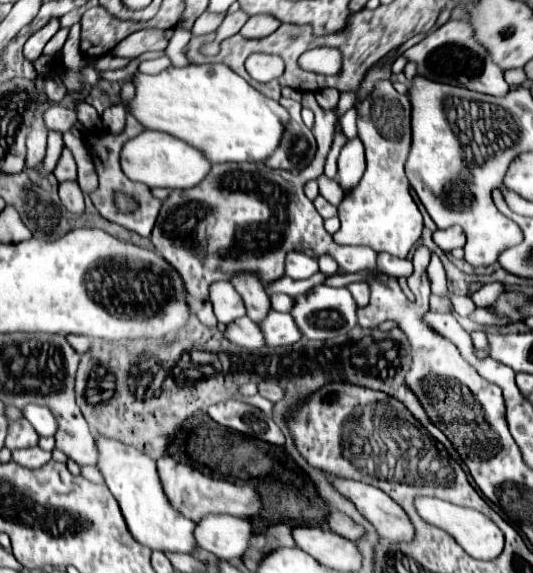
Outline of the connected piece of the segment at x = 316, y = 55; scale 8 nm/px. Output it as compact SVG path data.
M313 48L301 54L299 66L309 72L335 76L341 72L341 54L335 48Z

